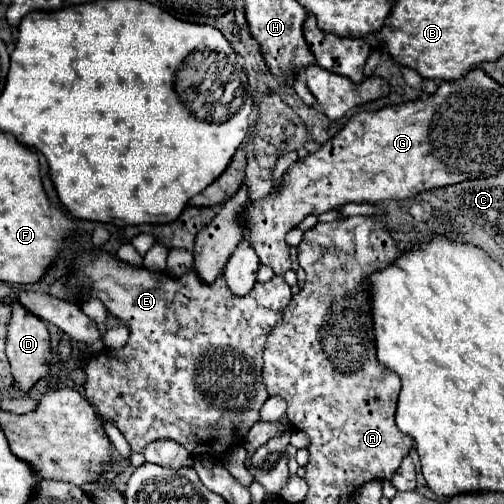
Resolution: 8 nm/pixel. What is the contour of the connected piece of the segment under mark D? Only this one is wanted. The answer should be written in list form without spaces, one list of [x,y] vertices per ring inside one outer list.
[[[11,302],[13,306],[13,316],[9,322],[9,334],[7,334],[7,358],[11,362],[11,374],[15,380],[15,388],[21,392],[29,392],[41,378],[45,378],[49,374],[49,366],[51,366],[51,336],[47,332],[47,326],[37,318],[31,316],[31,312],[27,312],[19,302]]]

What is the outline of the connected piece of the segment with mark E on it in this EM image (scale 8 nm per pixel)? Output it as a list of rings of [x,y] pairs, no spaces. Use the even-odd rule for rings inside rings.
[[[95,250],[93,254],[83,254],[77,260],[75,276],[71,278],[69,288],[85,292],[83,300],[97,296],[105,308],[131,330],[123,348],[103,350],[97,356],[91,354],[85,368],[85,398],[97,408],[97,414],[103,420],[109,420],[119,428],[133,452],[143,452],[145,446],[155,440],[175,440],[183,444],[191,456],[211,454],[219,458],[227,448],[245,442],[251,426],[261,420],[259,410],[269,398],[261,378],[263,346],[283,308],[291,302],[291,290],[283,276],[273,276],[265,284],[257,282],[247,296],[239,298],[227,290],[223,276],[219,276],[215,284],[207,286],[193,270],[179,278],[171,278],[163,272],[157,274],[145,268],[129,266],[111,254]],[[231,412],[245,418],[245,422],[239,420],[237,426],[237,422],[231,420]]]

